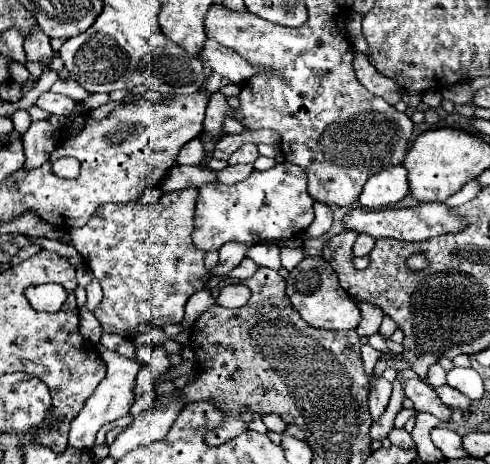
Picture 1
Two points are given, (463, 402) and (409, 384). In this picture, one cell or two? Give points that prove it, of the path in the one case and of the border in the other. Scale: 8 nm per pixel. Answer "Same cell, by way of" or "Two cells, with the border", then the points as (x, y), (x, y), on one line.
Two cells, with the border (434, 388), (436, 395), (438, 395), (438, 397), (442, 400), (442, 403), (444, 403), (444, 405), (447, 405), (448, 407), (451, 407), (453, 410)

